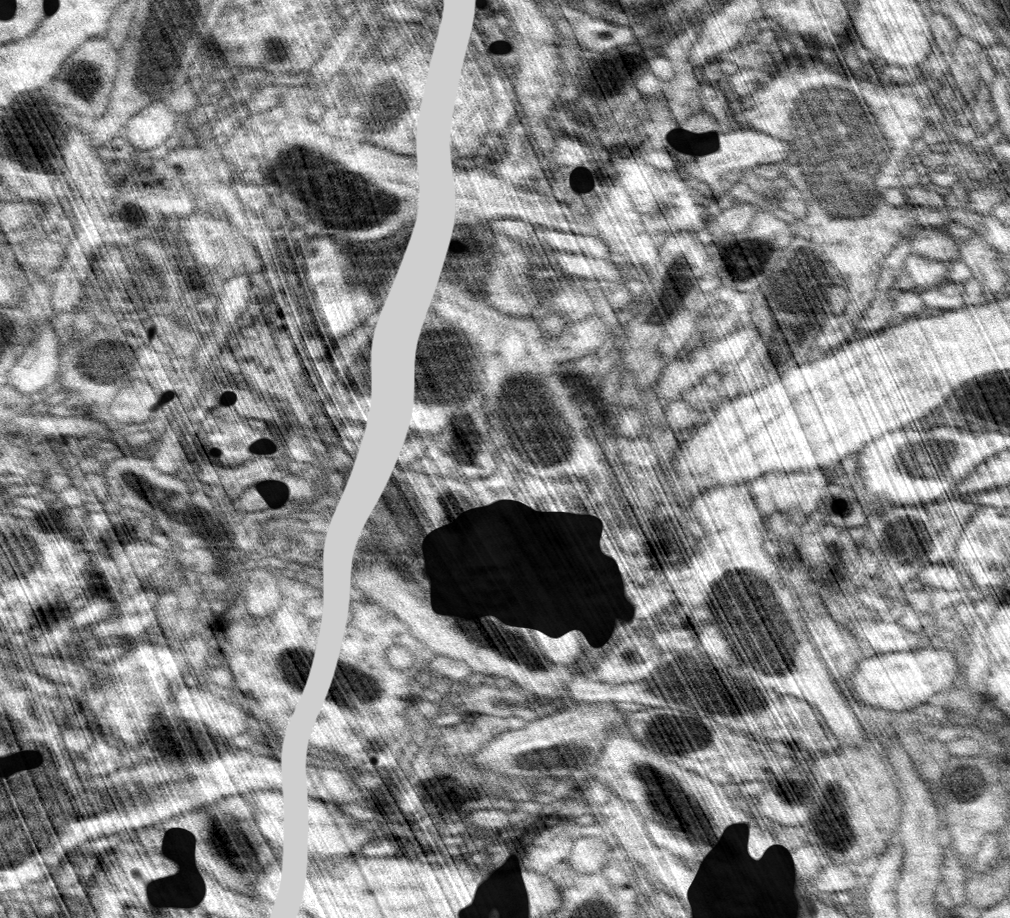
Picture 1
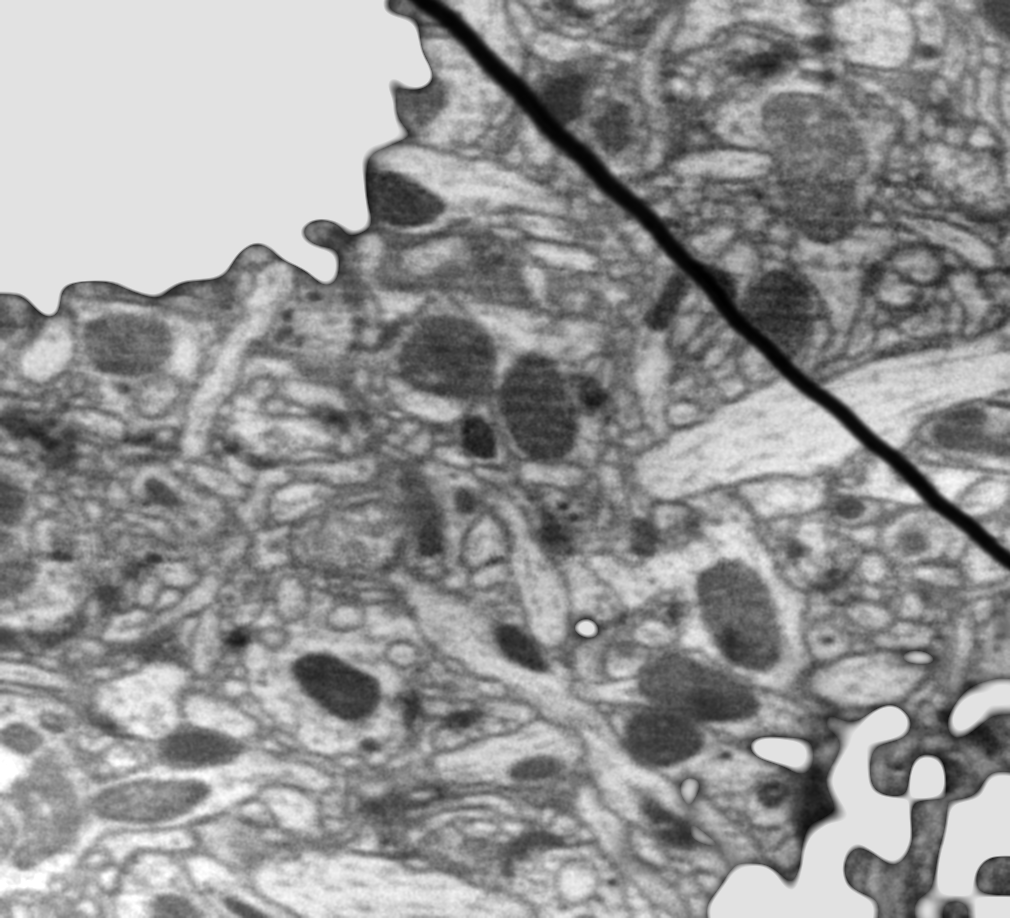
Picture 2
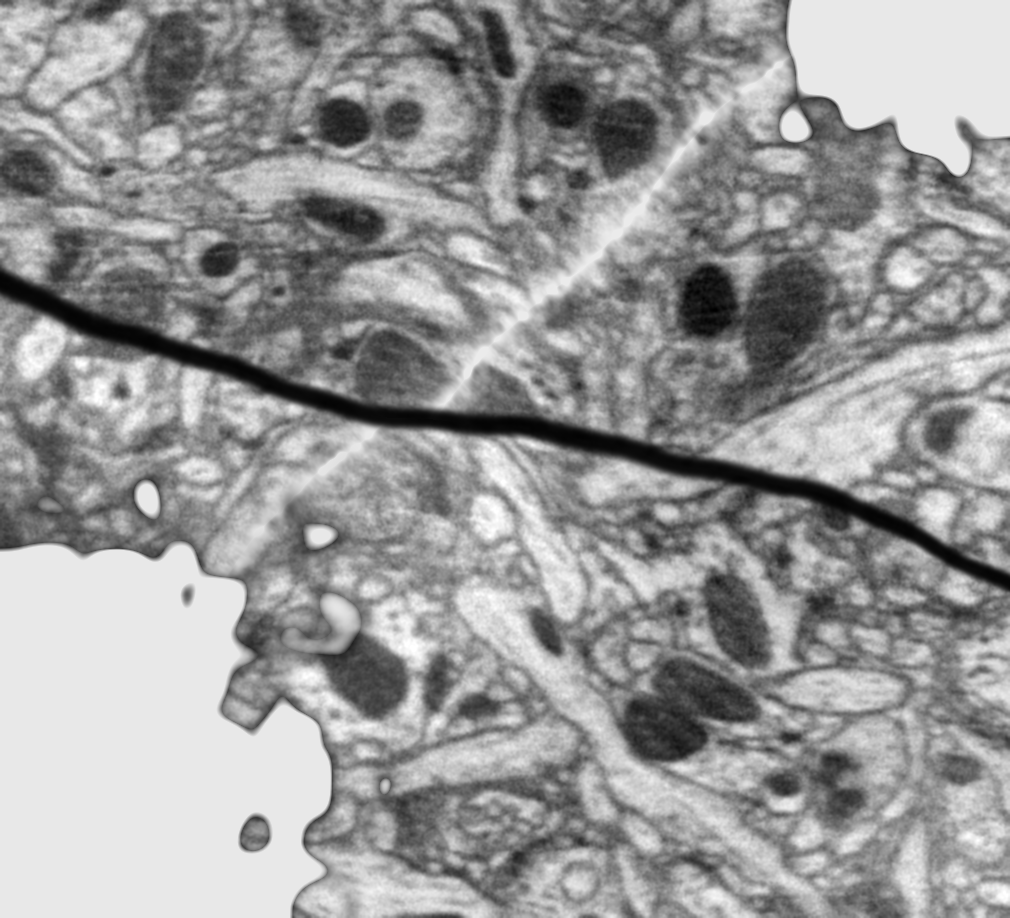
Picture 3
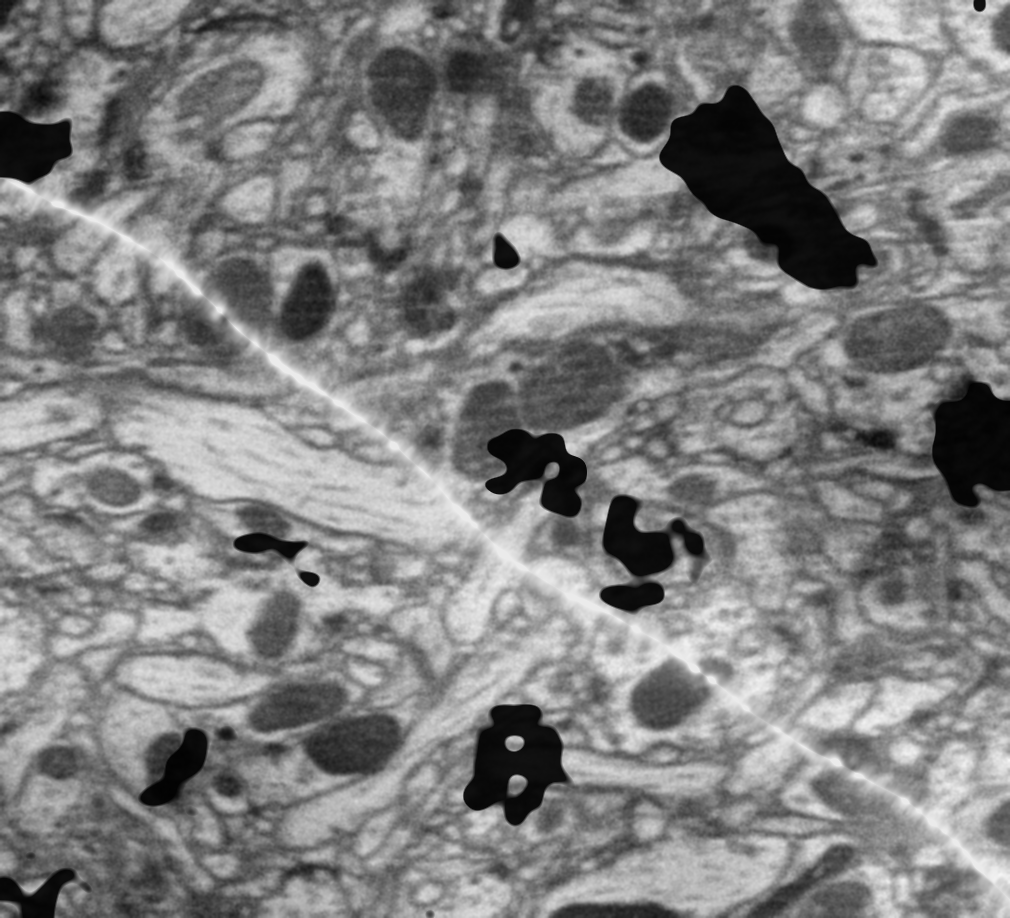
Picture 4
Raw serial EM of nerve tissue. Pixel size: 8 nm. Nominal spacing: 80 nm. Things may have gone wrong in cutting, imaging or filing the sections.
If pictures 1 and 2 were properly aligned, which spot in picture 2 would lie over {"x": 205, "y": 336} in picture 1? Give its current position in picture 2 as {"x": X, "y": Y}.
{"x": 241, "y": 318}

